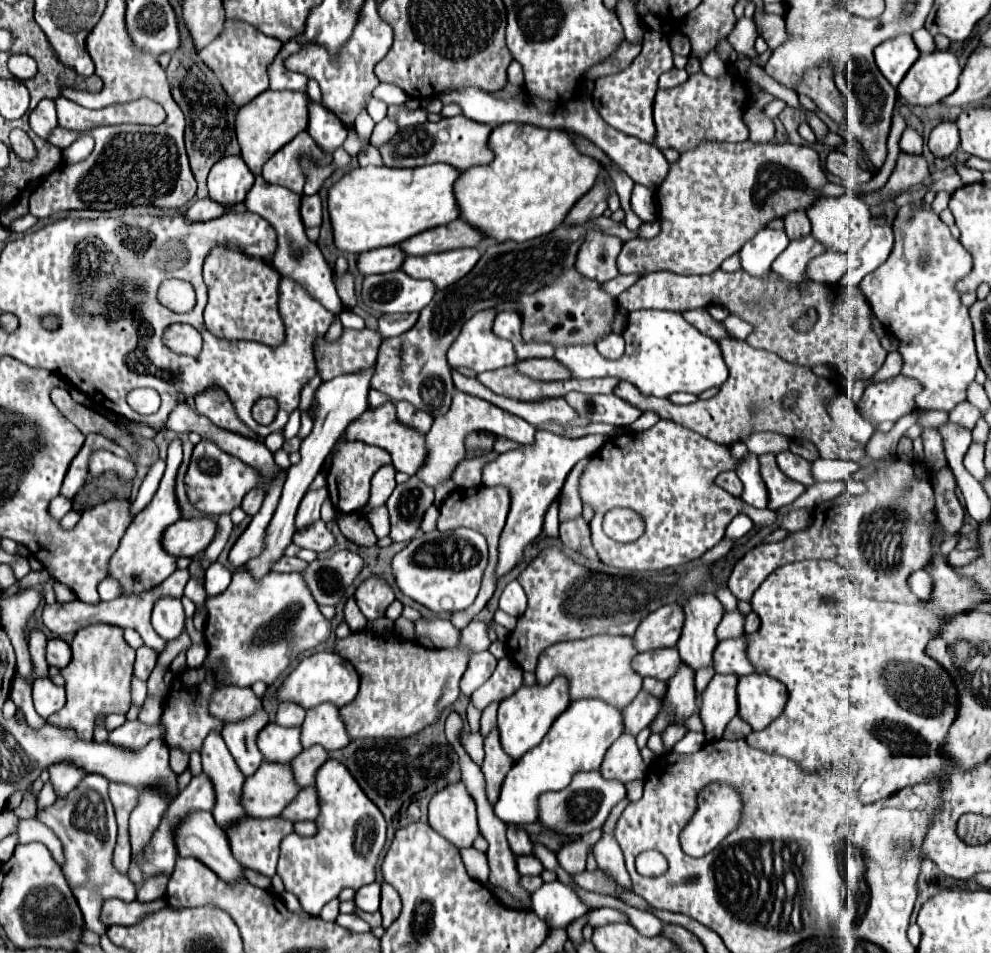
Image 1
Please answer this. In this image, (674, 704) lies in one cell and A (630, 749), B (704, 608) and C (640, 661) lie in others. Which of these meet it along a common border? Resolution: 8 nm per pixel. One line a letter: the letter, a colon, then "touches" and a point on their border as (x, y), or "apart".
A: apart
B: touches (688, 666)
C: touches (675, 674)

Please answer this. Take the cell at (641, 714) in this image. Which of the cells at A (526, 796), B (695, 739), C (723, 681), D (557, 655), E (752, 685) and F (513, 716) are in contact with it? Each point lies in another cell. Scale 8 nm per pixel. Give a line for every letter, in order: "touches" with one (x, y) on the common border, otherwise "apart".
A: touches (622, 720)
B: apart
C: apart
D: touches (631, 700)
E: apart
F: apart

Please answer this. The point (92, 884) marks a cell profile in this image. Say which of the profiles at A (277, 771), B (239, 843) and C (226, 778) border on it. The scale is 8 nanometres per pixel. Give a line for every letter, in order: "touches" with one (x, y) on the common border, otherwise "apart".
A: apart
B: apart
C: apart

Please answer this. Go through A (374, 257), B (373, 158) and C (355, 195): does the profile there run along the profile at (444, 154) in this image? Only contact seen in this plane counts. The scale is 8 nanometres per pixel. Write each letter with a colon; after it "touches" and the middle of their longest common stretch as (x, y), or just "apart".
A: apart
B: touches (381, 157)
C: touches (424, 165)

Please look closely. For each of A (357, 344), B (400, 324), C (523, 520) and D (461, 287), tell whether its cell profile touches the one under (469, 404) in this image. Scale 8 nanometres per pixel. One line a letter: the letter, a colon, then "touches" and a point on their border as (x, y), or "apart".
A: apart
B: apart
C: touches (533, 442)
D: touches (449, 408)

